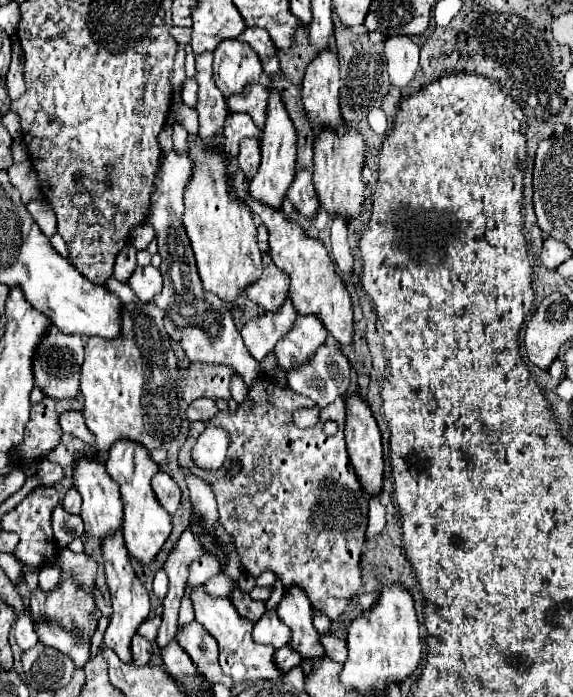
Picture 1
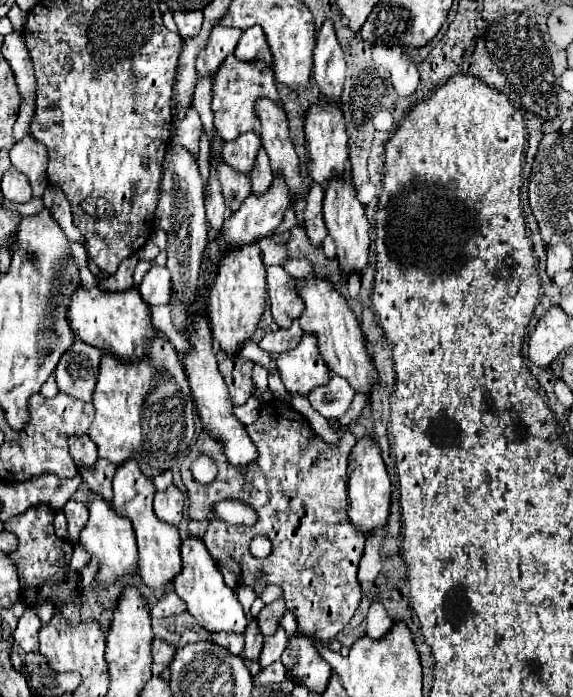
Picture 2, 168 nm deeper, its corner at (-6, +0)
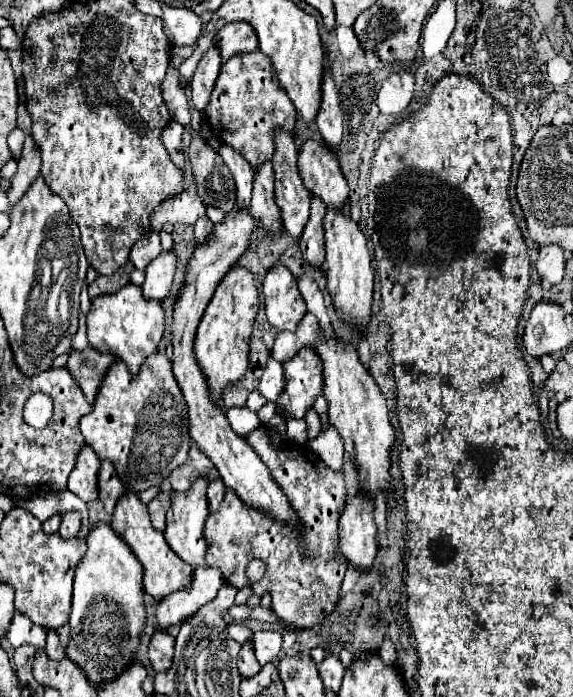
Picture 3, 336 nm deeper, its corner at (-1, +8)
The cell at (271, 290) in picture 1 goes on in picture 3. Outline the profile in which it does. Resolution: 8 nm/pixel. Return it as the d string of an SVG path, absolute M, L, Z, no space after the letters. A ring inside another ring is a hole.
M281 264L273 266L265 276L263 294L269 324L277 330L295 332L299 320L307 314L295 276Z

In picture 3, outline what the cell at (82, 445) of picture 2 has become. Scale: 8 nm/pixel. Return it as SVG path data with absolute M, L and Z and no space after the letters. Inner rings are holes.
M85 446L77 458L77 464L69 476L69 490L79 496L83 502L93 502L99 498L97 490L97 474L99 474L99 460L95 452Z

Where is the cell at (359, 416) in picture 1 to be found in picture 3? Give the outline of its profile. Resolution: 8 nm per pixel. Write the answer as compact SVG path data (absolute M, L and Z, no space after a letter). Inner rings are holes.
M357 492L339 522L339 552L349 566L357 570L371 568L377 554L375 534L373 502Z

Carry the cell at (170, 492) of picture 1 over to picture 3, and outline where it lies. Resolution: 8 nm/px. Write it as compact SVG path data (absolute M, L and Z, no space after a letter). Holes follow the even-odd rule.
M159 492L157 498L153 498L147 506L149 514L151 514L151 522L153 522L153 528L163 532L163 524L165 524L165 514L167 514L167 508L171 506L171 496L169 492Z

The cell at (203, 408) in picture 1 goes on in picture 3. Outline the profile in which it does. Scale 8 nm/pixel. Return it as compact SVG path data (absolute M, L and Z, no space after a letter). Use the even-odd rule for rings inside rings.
M246 406L230 408L227 411L227 418L235 434L239 434L241 438L245 438L249 432L253 432L261 426L259 416L255 412L251 412Z

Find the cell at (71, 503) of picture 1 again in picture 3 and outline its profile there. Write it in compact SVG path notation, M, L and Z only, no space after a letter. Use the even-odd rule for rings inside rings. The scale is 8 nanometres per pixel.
M67 512L67 514L63 516L63 520L61 520L59 536L61 536L63 540L75 538L75 536L79 534L79 530L81 530L81 516L79 516L79 512Z

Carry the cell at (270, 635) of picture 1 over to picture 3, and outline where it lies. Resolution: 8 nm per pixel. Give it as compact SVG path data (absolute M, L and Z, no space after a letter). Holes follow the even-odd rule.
M255 632L251 644L255 650L255 658L261 666L279 660L279 654L281 654L281 634L279 632Z

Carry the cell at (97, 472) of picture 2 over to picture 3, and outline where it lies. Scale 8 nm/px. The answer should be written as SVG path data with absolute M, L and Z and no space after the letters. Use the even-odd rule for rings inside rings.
M101 462L101 472L99 472L99 500L105 506L105 512L113 514L115 504L119 500L119 496L125 494L125 488L121 484L121 480L115 474L115 468L111 462Z

